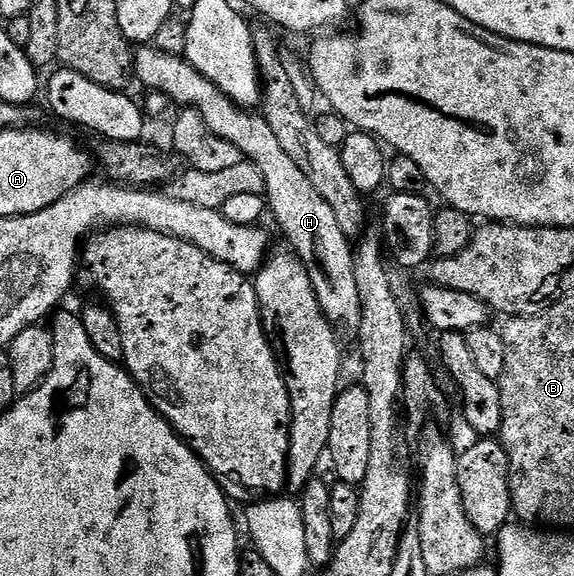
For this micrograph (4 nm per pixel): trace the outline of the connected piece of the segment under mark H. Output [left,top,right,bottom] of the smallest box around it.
[134,45,362,340]

